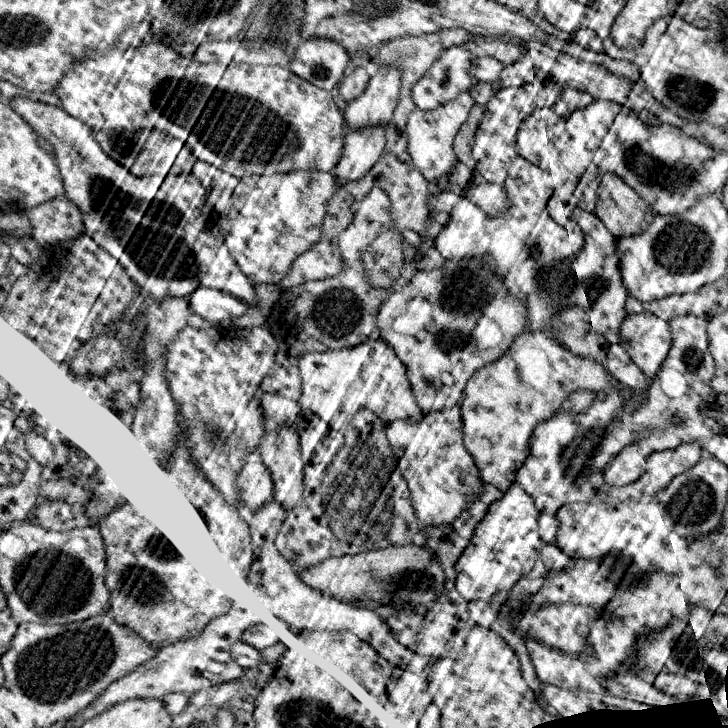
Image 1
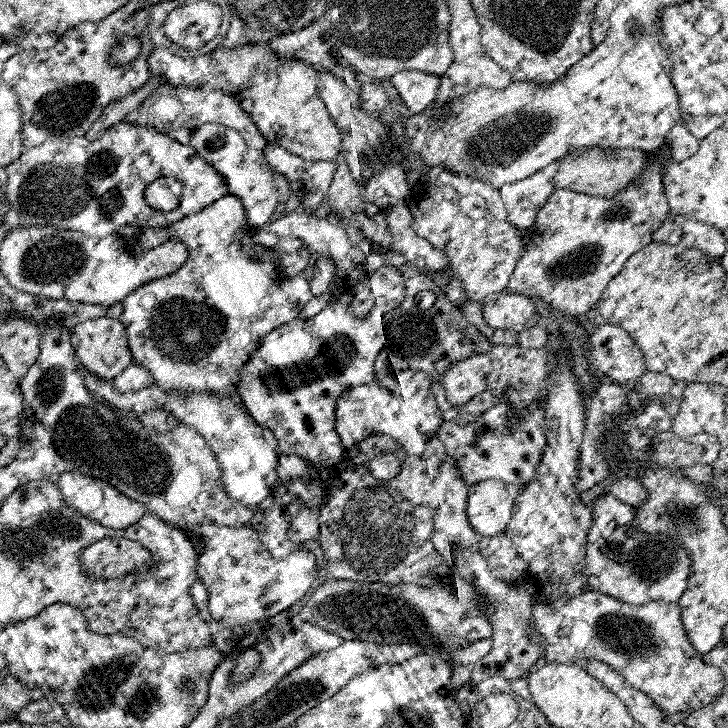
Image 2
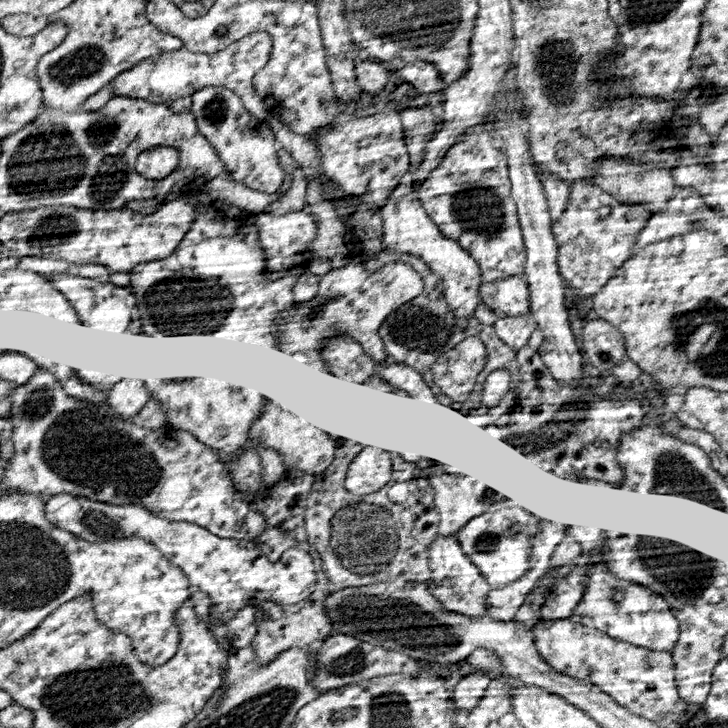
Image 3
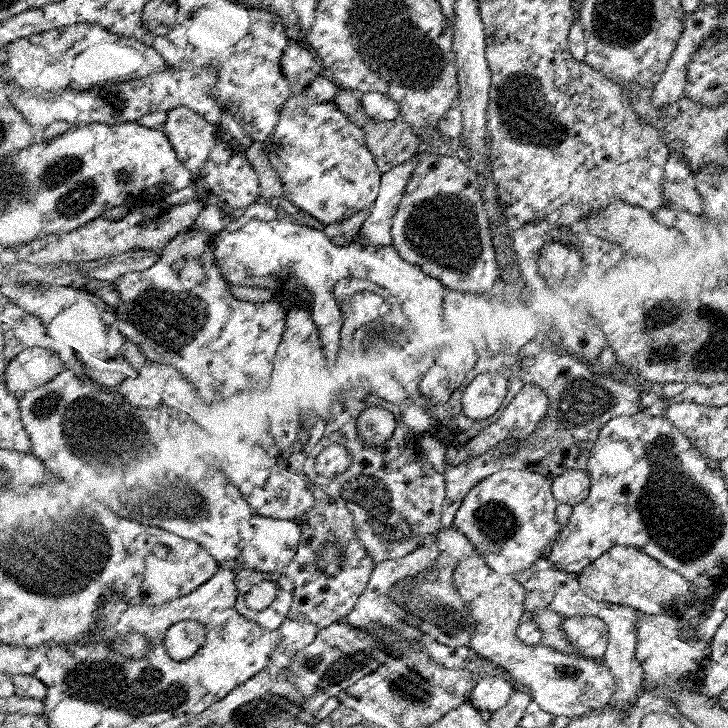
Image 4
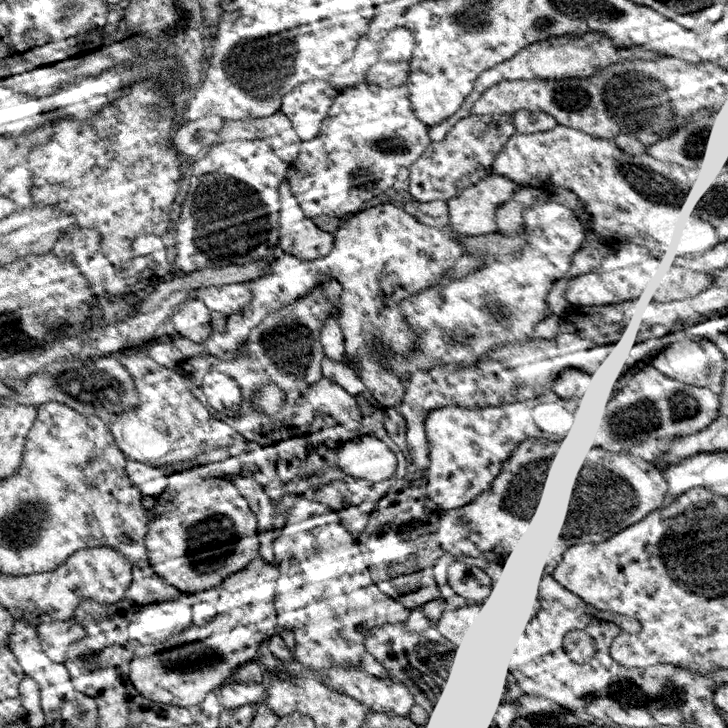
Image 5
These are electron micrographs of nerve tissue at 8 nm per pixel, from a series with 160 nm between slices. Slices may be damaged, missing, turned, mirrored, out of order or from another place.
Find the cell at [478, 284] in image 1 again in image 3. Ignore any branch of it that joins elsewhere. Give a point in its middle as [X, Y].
[351, 303]

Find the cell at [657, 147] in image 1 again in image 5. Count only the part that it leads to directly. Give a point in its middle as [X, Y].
[664, 207]

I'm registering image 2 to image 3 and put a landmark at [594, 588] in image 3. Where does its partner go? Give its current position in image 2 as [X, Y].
[597, 551]

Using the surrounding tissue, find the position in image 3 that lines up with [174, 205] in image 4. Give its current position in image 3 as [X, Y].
[204, 195]

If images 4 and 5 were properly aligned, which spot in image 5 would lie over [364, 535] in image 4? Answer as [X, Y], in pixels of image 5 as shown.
[379, 528]

